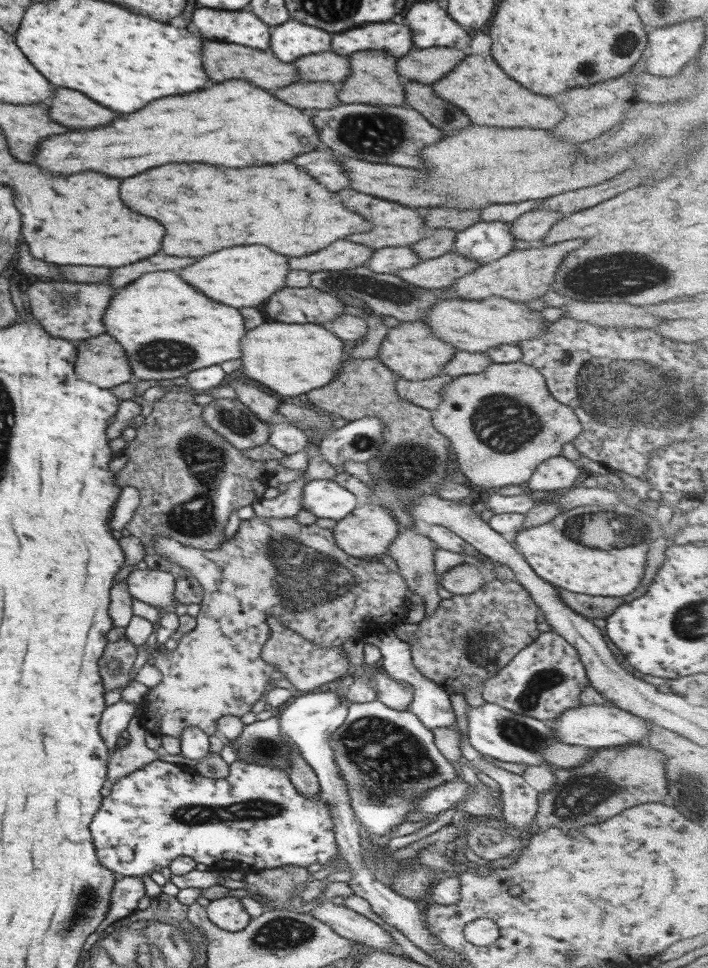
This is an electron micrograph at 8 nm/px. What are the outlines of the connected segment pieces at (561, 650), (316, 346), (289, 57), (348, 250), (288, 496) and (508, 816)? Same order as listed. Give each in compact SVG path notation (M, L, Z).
M553 631L541 632L531 644L514 653L509 663L483 680L481 696L484 702L495 703L521 716L550 723L559 713L577 707L581 691L589 685L585 668L573 646Z
M268 321L249 330L241 338L238 374L247 380L255 380L271 392L285 396L297 396L329 384L339 373L347 354L342 340L333 336L319 324L285 324Z
M297 20L283 22L272 27L269 32L271 40L268 50L281 62L292 63L305 55L330 50L331 34Z
M337 240L317 250L312 254L287 257L287 266L290 270L317 272L324 270L340 271L365 266L365 261L371 257L372 249L357 242Z
M297 480L288 483L287 490L271 500L256 501L251 508L256 518L261 519L287 519L293 518L300 510L301 488L305 482Z
M460 738L462 760L475 771L481 771L499 785L502 816L505 822L514 828L523 828L529 834L534 826L531 824L539 798L538 792L529 786L516 772L507 772L485 759L471 745L468 739Z

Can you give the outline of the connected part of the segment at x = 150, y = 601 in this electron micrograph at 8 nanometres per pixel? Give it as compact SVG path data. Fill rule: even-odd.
M153 569L133 571L125 577L127 593L139 602L163 610L171 610L175 602L173 590L175 582L169 572Z

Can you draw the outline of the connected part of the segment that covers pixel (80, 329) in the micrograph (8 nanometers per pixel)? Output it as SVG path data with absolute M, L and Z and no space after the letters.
M37 282L26 289L29 300L29 312L33 314L33 320L39 322L39 326L51 338L63 338L65 340L80 341L81 339L96 337L105 332L105 326L101 322L103 310L107 308L113 288L105 284L65 284L65 282Z

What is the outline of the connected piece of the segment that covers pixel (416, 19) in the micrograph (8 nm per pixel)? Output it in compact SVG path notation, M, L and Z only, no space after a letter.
M417 2L405 12L405 24L417 48L451 48L465 34L435 2Z

